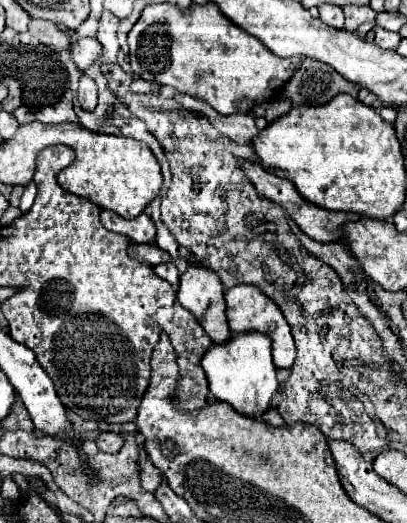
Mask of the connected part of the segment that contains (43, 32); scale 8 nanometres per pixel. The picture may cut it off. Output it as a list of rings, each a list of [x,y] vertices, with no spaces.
[[[32,19],[29,24],[29,31],[32,30],[42,44],[52,46],[54,50],[62,50],[62,48],[66,48],[66,44],[70,42],[70,38],[68,38],[66,32],[58,30],[56,24],[46,22],[46,20],[43,19]]]

